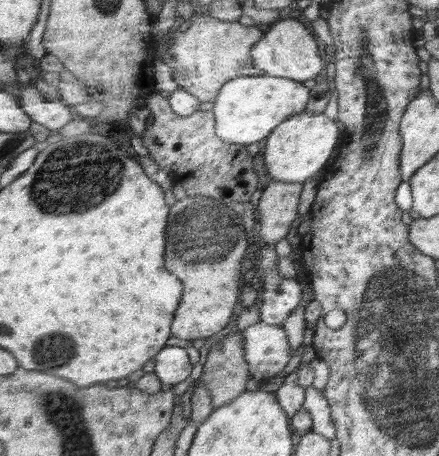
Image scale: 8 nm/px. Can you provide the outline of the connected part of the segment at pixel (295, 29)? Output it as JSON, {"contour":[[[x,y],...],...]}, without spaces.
{"contour":[[[294,18],[281,20],[279,23],[267,27],[268,34],[260,43],[256,43],[256,51],[252,51],[252,59],[256,59],[256,68],[262,73],[276,78],[292,79],[296,82],[311,82],[322,71],[322,59],[318,55],[316,39],[312,33]]]}

